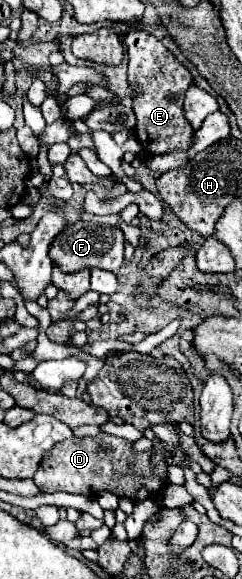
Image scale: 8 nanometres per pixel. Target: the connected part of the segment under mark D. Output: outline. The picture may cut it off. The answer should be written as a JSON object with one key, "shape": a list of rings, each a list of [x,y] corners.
{"shape":[[[107,433],[83,439],[71,437],[55,445],[51,457],[47,457],[47,465],[41,465],[41,469],[35,473],[35,485],[43,493],[65,491],[87,497],[95,497],[101,491],[111,491],[119,499],[139,503],[143,499],[155,497],[167,487],[167,455],[173,455],[173,451],[173,445],[161,441],[161,447],[155,447],[153,443],[145,453],[135,453],[131,441]]]}

